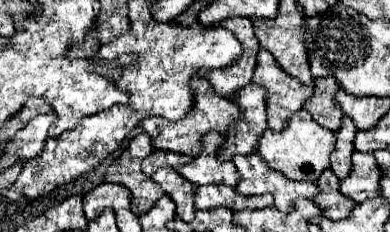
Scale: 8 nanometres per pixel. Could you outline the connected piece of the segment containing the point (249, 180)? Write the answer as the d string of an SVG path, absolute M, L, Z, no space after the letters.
M259 154L249 156L233 156L233 162L239 170L239 184L235 190L243 196L255 196L255 194L273 194L275 208L279 212L291 212L291 204L295 198L309 198L313 200L315 194L319 194L319 188L313 182L293 182L287 180L283 174L273 172Z

